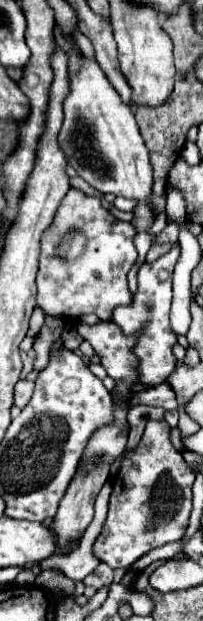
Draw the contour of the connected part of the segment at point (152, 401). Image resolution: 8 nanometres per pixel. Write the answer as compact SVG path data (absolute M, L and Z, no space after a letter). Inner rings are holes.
M163 382L159 386L153 386L145 392L133 392L127 406L131 408L137 402L145 402L147 406L161 406L165 410L177 410L177 394L173 392L173 388L169 386L169 382Z

